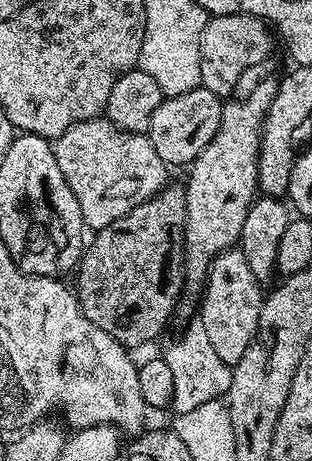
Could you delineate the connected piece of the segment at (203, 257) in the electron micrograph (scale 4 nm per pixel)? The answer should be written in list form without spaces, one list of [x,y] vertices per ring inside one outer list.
[[[268,77],[260,81],[244,98],[233,96],[224,101],[222,123],[218,133],[202,151],[192,160],[188,181],[184,185],[186,195],[186,223],[184,224],[184,279],[189,290],[199,290],[208,280],[208,269],[212,260],[233,248],[242,235],[242,223],[246,223],[246,215],[250,211],[253,201],[258,196],[258,182],[260,180],[260,143],[264,136],[264,116],[268,113],[270,103],[276,94],[277,78]]]

